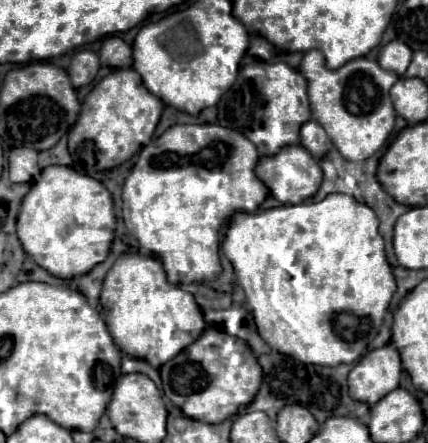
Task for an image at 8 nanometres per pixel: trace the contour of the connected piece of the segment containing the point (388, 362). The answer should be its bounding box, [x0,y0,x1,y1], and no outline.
[349,345,401,405]

